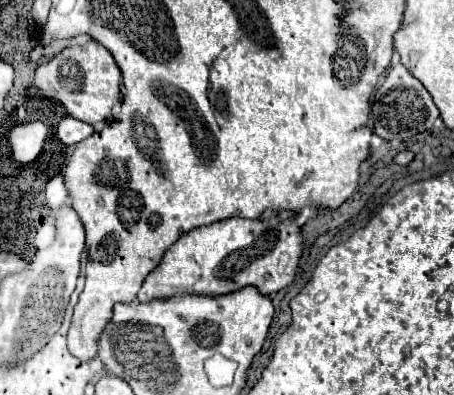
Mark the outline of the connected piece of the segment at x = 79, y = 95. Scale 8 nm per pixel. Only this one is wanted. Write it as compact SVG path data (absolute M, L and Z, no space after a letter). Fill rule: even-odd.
M88 40L84 46L62 50L50 62L40 64L34 74L34 86L42 92L44 98L58 100L72 118L84 120L86 124L98 124L112 116L114 104L120 100L122 72L112 58L112 54L94 40Z

